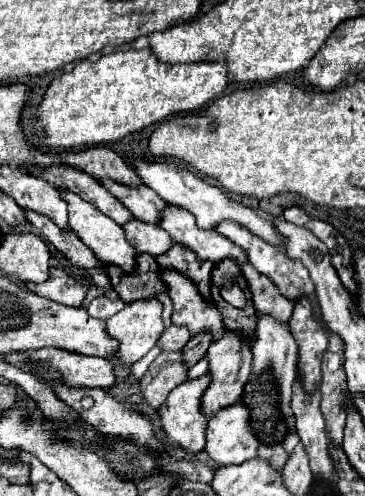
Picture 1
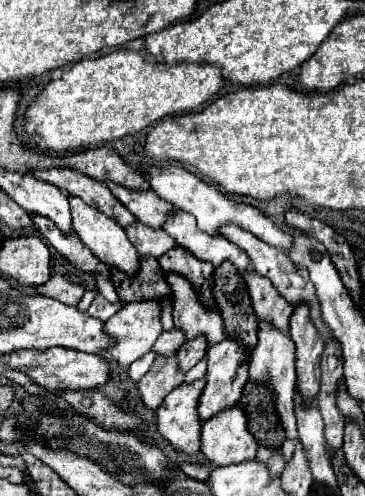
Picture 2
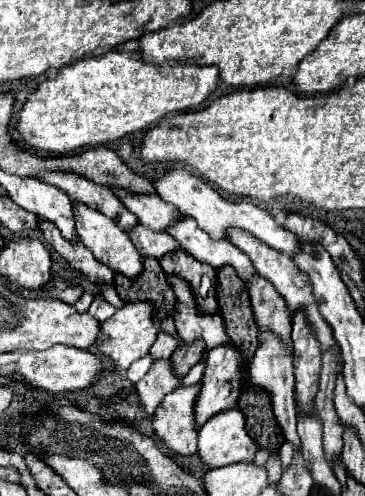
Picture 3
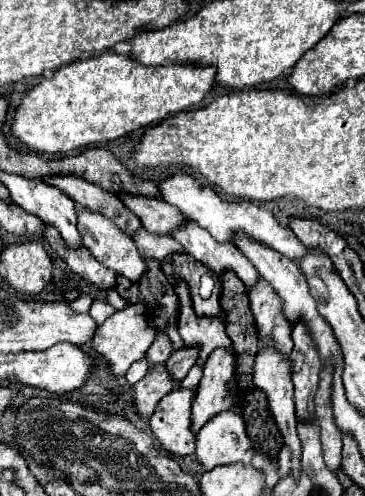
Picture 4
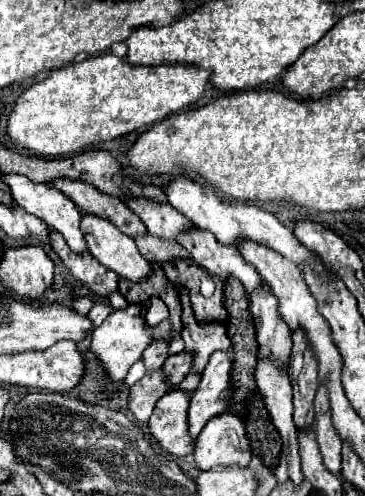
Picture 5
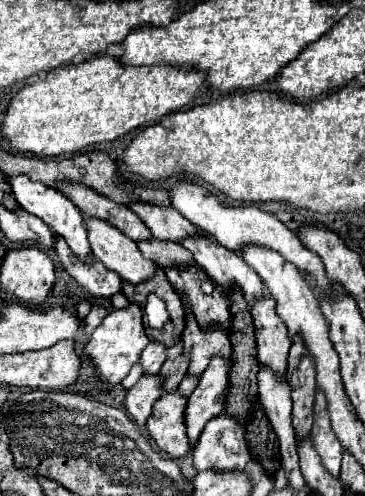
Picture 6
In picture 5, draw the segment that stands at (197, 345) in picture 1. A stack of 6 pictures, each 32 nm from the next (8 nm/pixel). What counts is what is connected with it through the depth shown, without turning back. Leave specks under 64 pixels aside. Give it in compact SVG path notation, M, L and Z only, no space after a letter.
M180 352L176 356L168 356L168 360L162 366L162 372L166 374L168 384L172 388L178 388L178 384L190 372L190 366L192 366L192 356L188 356L188 352Z

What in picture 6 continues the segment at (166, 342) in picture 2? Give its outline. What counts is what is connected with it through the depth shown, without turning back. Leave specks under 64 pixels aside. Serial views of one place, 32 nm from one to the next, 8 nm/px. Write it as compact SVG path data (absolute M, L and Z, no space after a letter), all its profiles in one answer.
M150 342L140 354L140 364L144 368L144 374L158 374L164 360L166 360L166 348L156 342Z

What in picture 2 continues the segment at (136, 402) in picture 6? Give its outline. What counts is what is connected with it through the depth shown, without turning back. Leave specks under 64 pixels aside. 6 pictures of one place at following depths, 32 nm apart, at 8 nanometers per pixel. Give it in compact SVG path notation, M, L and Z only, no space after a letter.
M156 358L144 378L138 382L140 398L144 406L154 412L168 392L178 388L184 382L184 374L176 368L176 358Z

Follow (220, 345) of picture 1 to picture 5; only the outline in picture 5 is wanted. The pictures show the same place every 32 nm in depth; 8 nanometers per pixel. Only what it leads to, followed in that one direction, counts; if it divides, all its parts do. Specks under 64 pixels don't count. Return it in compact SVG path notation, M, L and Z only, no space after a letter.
M214 352L210 356L208 366L202 372L202 380L194 394L190 396L188 408L188 432L192 440L198 438L204 424L226 412L228 400L232 396L232 382L230 382L230 356L226 352Z

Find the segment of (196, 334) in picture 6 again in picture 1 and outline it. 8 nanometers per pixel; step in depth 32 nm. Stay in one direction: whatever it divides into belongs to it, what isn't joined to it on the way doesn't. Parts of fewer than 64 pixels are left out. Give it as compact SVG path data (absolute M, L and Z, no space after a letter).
M164 272L164 284L168 284L168 296L174 302L172 322L176 326L186 326L190 336L196 336L198 332L206 330L212 334L212 340L220 340L224 332L222 316L214 304L204 304L200 300L200 292L196 292L196 286L176 272Z

